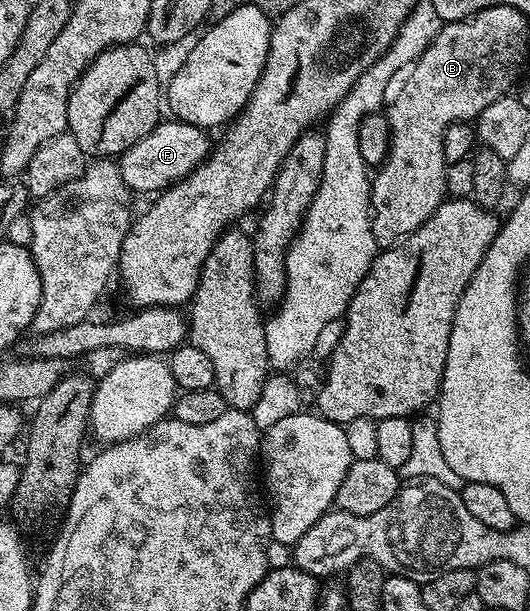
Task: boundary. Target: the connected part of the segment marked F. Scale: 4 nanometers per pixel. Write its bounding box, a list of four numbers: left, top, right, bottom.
[119,120,211,196]

